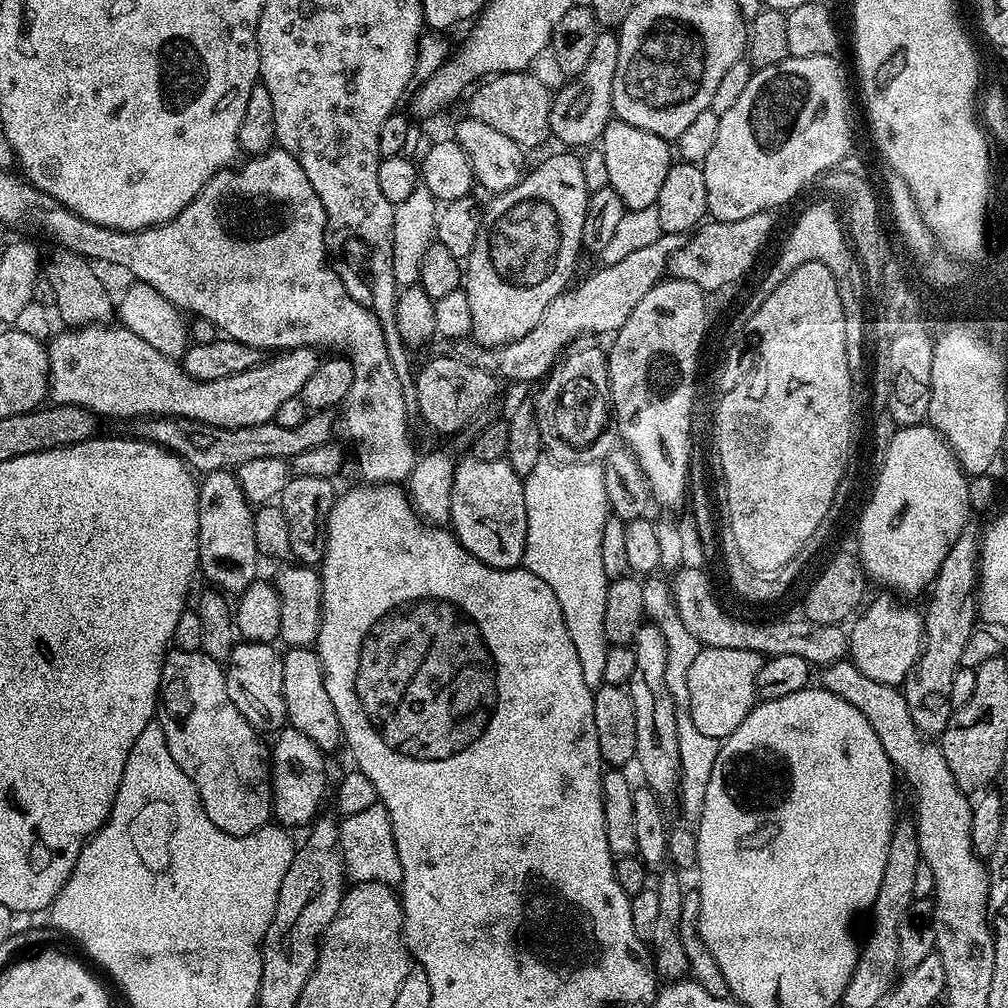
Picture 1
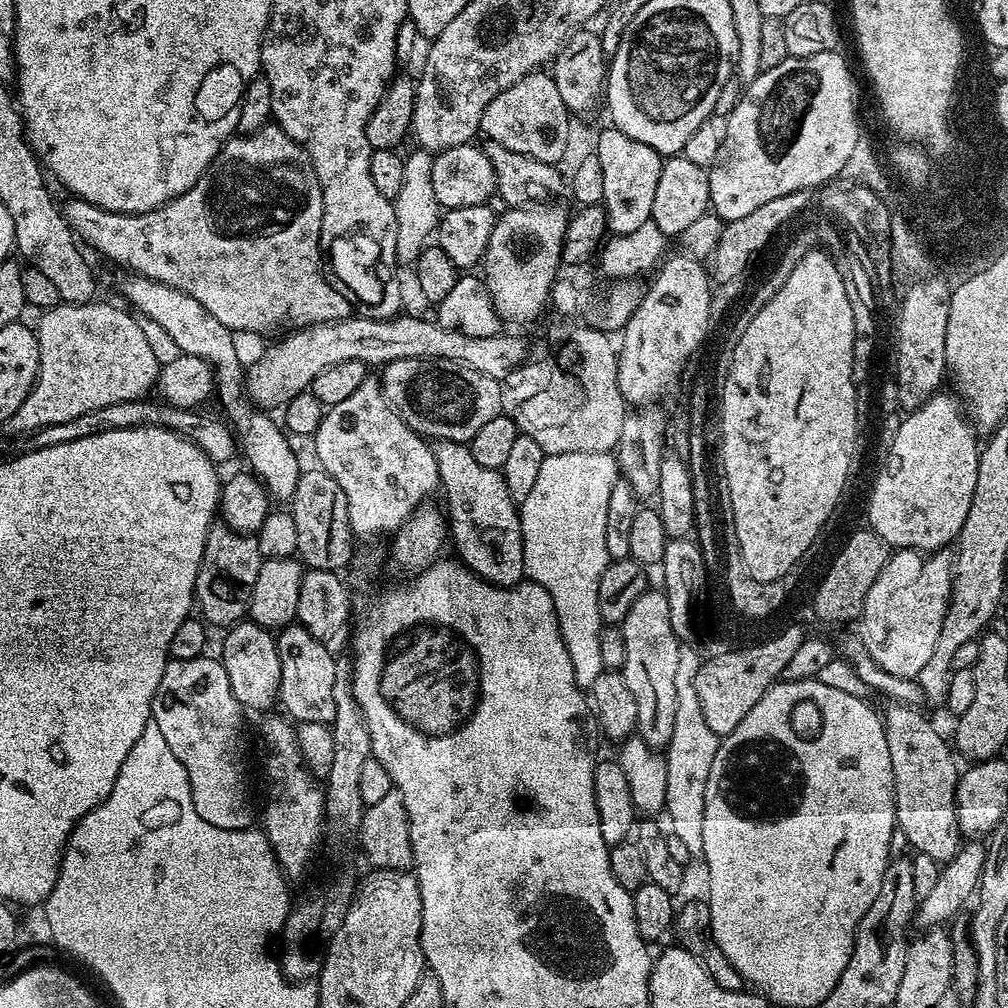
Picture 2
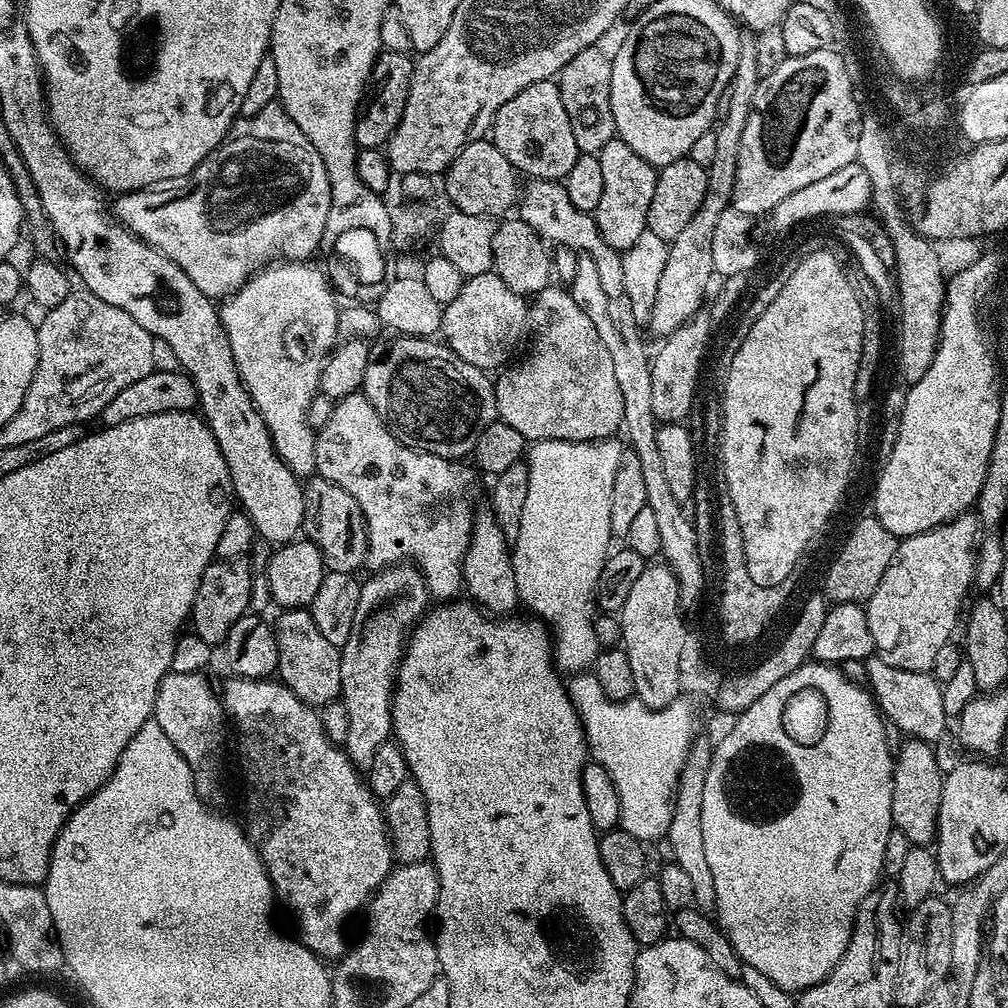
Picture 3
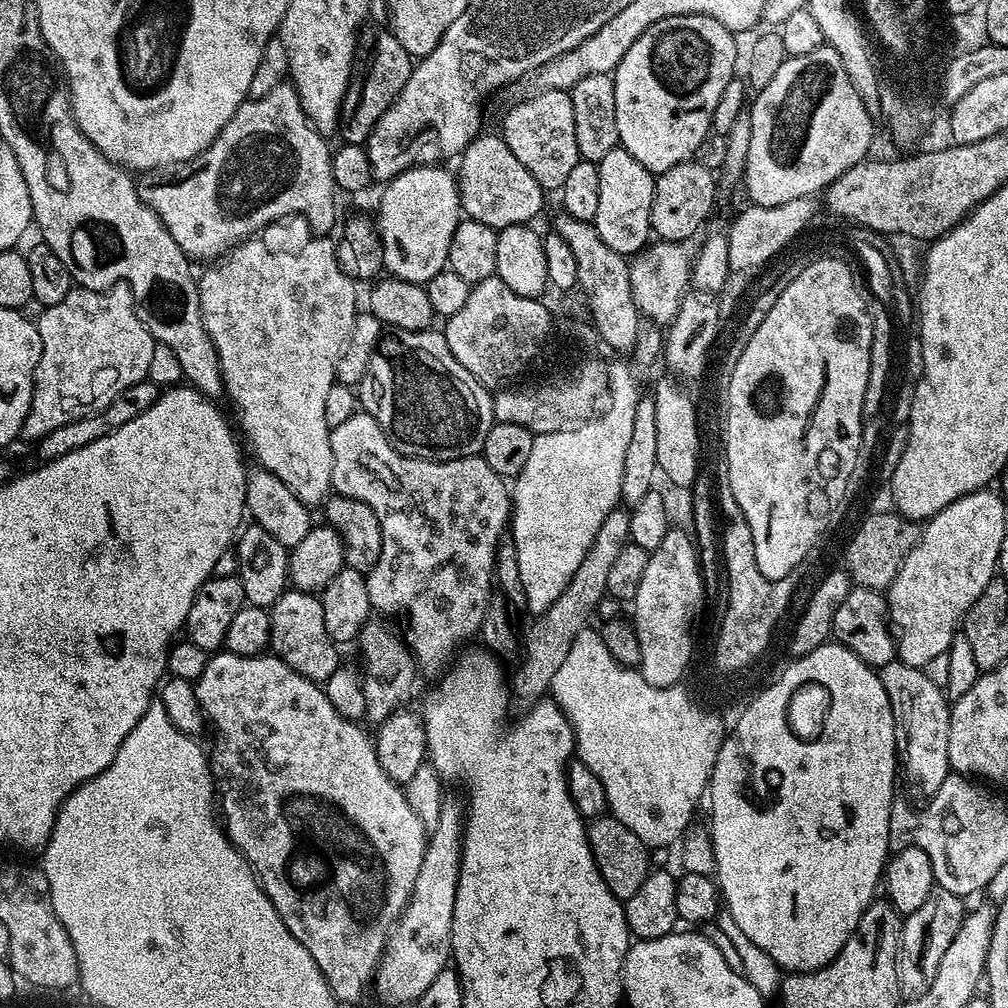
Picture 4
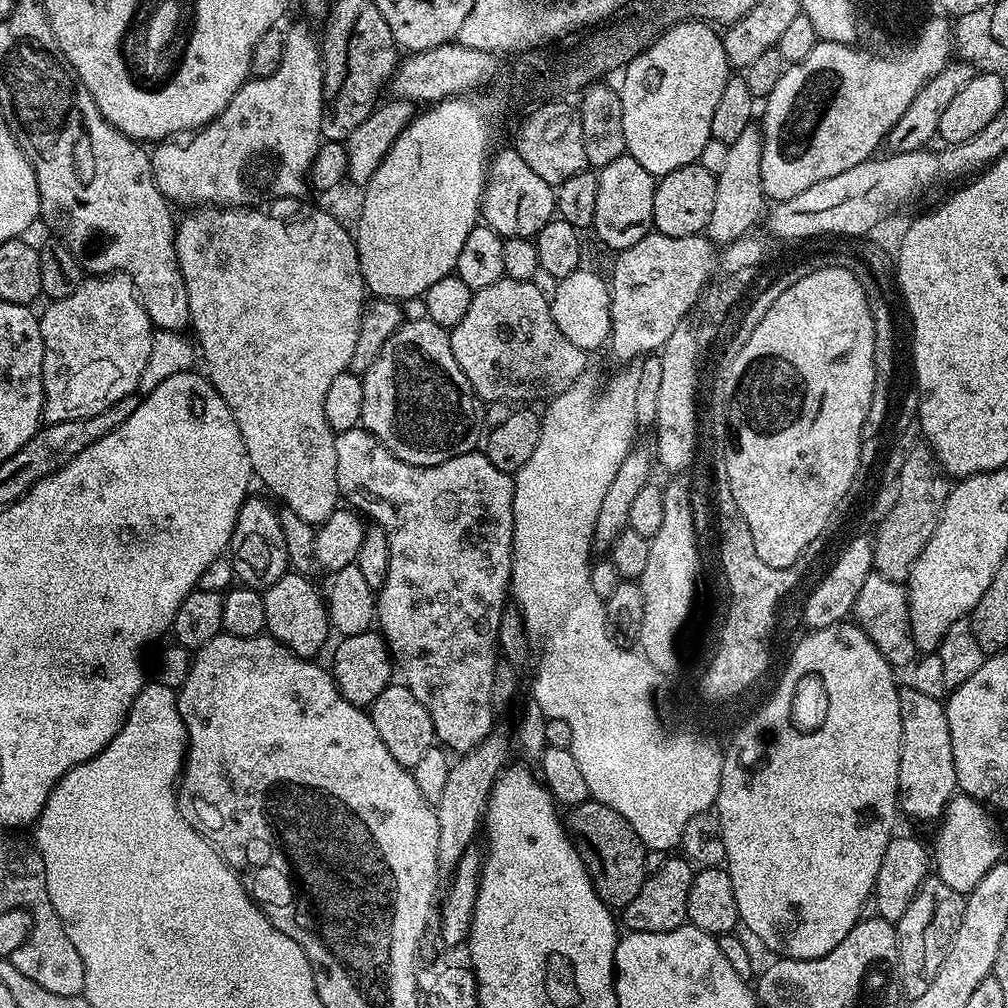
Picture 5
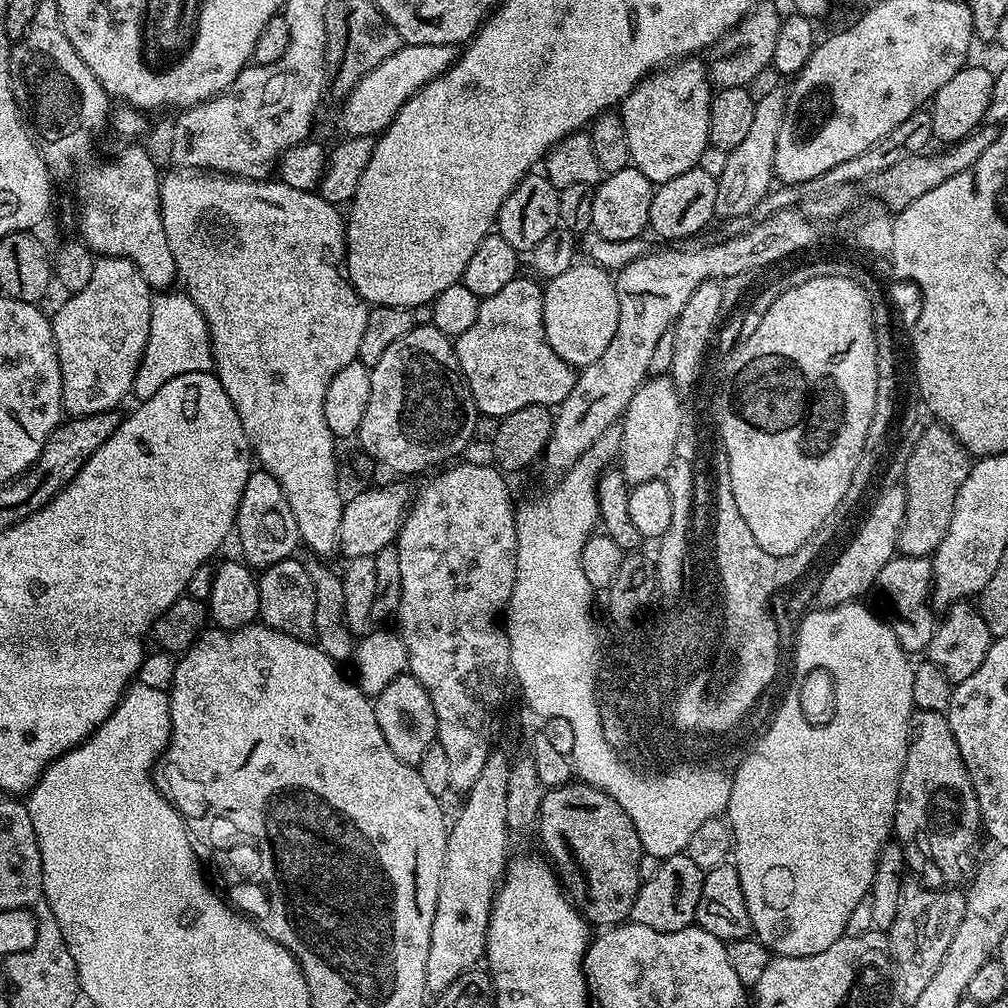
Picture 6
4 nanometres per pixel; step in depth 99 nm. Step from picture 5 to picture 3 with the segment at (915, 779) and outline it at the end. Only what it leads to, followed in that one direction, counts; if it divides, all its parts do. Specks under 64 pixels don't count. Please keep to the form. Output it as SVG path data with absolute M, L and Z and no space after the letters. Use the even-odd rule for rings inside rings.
M873 654L863 661L862 668L868 675L867 687L870 689L876 707L896 728L901 728L908 738L936 742L950 724L946 710L942 710L942 694L944 689L935 676L927 672L914 670L898 670L898 666L890 666L890 662L882 662Z

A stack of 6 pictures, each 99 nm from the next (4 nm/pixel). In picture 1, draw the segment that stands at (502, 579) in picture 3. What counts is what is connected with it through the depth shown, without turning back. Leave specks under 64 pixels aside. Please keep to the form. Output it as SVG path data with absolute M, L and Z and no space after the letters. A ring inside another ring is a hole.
M468 454L461 457L455 468L454 487L451 490L449 523L453 535L484 565L494 569L517 568L523 563L526 544L526 506L523 477L520 477L506 459L479 460Z

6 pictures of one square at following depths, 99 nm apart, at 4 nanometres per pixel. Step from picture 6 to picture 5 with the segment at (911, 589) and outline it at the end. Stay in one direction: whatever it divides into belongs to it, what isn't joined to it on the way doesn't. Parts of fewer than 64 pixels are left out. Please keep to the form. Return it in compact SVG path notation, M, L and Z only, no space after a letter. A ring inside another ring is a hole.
M873 570L866 578L862 590L858 590L858 598L854 602L851 615L854 623L864 631L866 638L870 638L870 642L874 642L874 646L888 664L908 666L917 659L918 653L910 630L908 590L901 581L891 580Z

